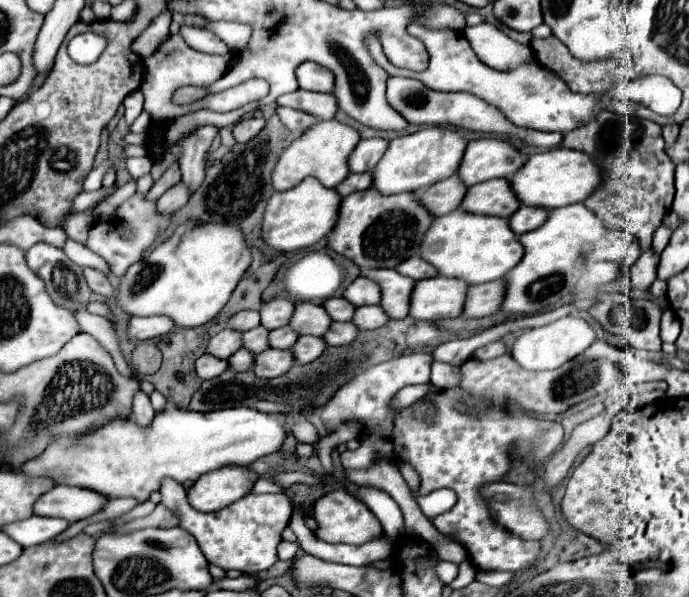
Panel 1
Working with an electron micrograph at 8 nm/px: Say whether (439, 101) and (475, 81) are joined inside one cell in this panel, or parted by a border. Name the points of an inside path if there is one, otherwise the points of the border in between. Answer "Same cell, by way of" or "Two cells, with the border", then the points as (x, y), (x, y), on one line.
Two cells, with the border (389, 77), (415, 78), (423, 82), (428, 88), (440, 92), (473, 94), (484, 100), (485, 103), (497, 108), (512, 124), (520, 128), (538, 131)

